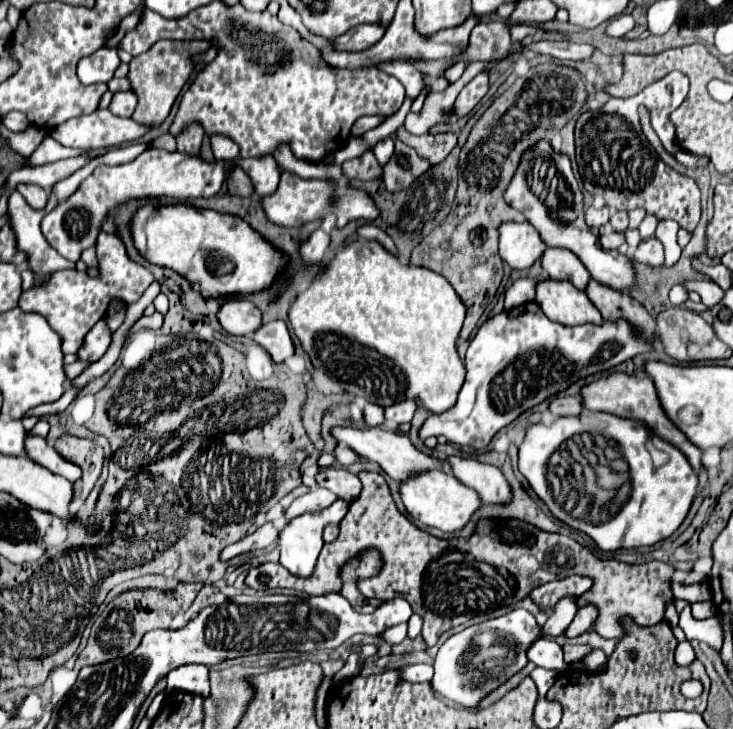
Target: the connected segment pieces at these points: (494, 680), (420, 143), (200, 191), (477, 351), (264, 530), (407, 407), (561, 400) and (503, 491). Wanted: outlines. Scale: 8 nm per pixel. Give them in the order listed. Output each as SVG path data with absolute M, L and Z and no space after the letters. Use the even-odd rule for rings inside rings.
M565 597L555 607L551 617L547 619L545 627L539 627L535 617L529 615L523 609L513 609L511 613L467 627L465 631L449 637L445 645L439 647L435 657L435 675L431 679L431 685L435 691L439 691L445 699L451 699L459 703L461 707L479 707L479 703L499 689L507 679L511 679L515 673L519 673L529 661L527 661L527 649L541 637L551 635L559 637L565 633L569 623L573 621L573 615L577 613L575 599ZM491 639L495 641L491 645Z
M399 127L395 131L395 137L403 141L405 145L413 145L417 153L425 159L431 161L431 165L441 163L457 145L457 135L455 133L439 133L439 135L411 135L405 127Z
M155 147L145 149L139 157L125 165L99 165L69 199L65 199L57 209L43 217L43 235L49 241L49 245L57 249L65 259L79 261L81 253L95 245L105 219L121 205L127 205L131 199L153 197L169 197L173 203L185 203L187 199L199 197L213 197L221 189L227 167L231 167L231 163L215 161L213 165L209 165L201 159L193 159L191 155L169 153Z
M525 303L511 311L489 317L469 343L465 369L467 377L453 411L431 415L419 429L419 439L443 435L449 443L483 449L493 435L511 425L521 413L565 391L579 379L613 369L639 353L649 351L643 339L625 321L603 323L601 327L565 327L545 317L537 303Z
M265 523L263 527L259 527L255 533L251 533L249 537L245 537L243 541L237 541L233 545L227 545L219 559L221 561L229 561L237 555L243 555L243 553L249 553L249 551L263 551L267 549L269 545L273 545L279 537L279 529L273 525L273 523Z
M413 401L395 403L395 405L391 405L391 407L385 409L385 419L387 421L395 421L397 425L403 425L403 423L409 423L413 419L415 409L417 409L417 405Z
M553 397L549 401L549 411L555 417L567 417L567 415L581 415L583 403L581 397Z
M449 457L453 475L467 487L475 489L485 505L507 505L513 499L513 491L505 475L493 467L475 459Z

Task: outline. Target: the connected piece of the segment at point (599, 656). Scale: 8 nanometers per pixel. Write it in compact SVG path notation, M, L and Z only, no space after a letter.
M591 651L585 659L583 659L583 663L591 669L591 671L595 671L599 665L603 665L607 661L607 657L601 653L601 651Z

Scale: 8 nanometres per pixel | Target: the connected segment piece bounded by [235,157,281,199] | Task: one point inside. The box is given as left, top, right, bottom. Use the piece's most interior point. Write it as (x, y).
(264, 173)

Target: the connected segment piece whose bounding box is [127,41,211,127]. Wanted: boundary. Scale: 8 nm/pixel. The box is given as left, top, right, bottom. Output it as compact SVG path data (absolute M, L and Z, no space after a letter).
M157 41L149 51L133 57L127 75L131 79L131 89L139 97L133 121L149 127L161 125L167 119L177 95L181 93L183 85L189 81L195 69L193 57L203 55L209 49L211 49L209 41Z

